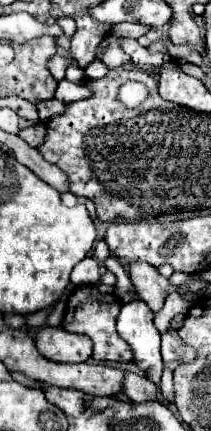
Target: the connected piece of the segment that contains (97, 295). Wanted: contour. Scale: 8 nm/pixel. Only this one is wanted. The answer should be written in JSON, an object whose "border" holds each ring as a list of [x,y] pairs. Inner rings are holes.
{"border":[[[83,284],[77,286],[71,296],[67,298],[67,310],[65,318],[61,322],[61,328],[75,334],[87,334],[93,340],[93,360],[111,360],[111,362],[131,362],[133,350],[129,350],[129,344],[119,338],[116,330],[116,321],[121,303],[115,300],[113,294],[101,294],[95,284]]]}

